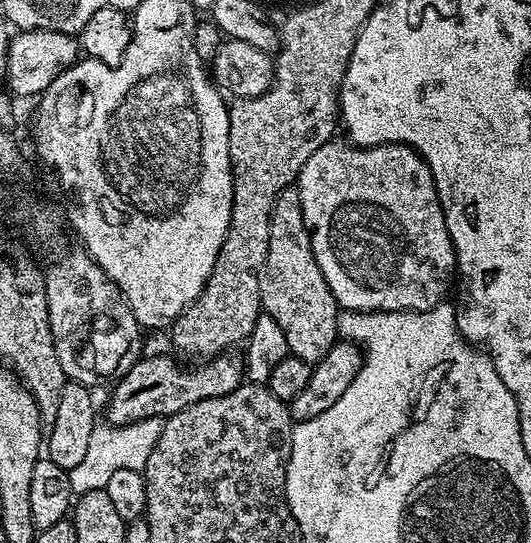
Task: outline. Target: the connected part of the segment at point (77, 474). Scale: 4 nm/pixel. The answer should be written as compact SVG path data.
M146 417L132 425L113 427L100 422L95 425L87 453L76 468L68 472L71 491L75 495L87 494L94 490L103 490L111 480L113 473L145 469L151 450L163 431L164 420L158 417Z

